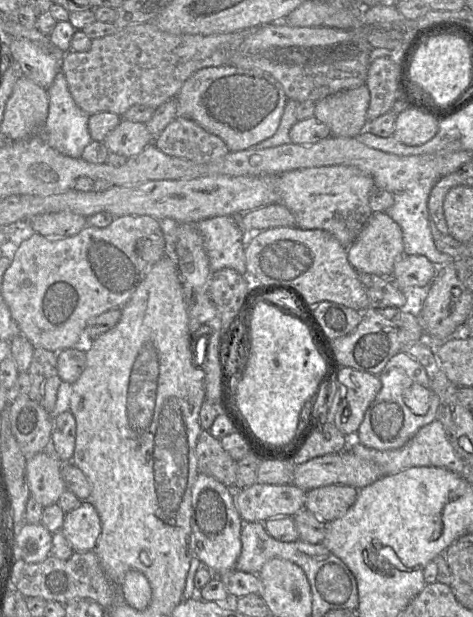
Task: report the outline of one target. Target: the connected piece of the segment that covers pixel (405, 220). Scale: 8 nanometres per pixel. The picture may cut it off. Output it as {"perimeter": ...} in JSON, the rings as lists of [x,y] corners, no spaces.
{"perimeter":[[[420,178],[411,189],[394,193],[394,204],[386,213],[401,227],[404,255],[423,255],[439,268],[453,259],[436,248],[429,225],[428,199],[436,181],[436,179]]]}

